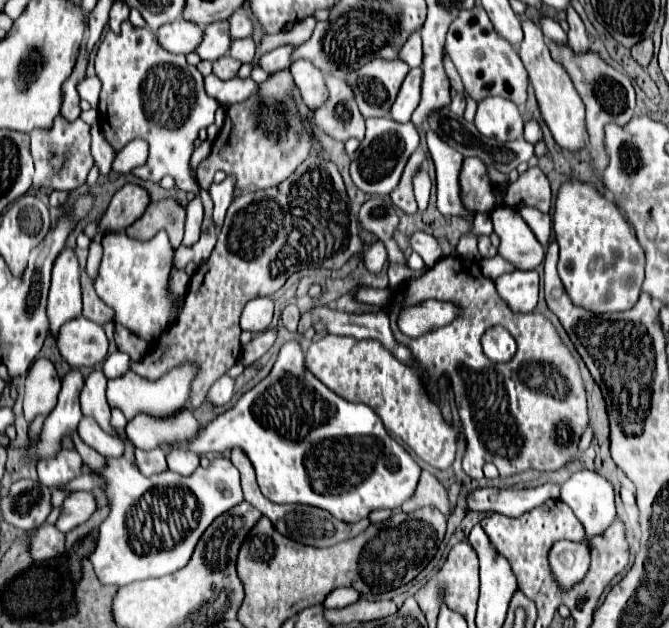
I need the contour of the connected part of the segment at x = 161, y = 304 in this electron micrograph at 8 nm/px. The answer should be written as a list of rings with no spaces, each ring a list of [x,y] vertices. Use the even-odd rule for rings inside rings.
[[[166,230],[158,232],[152,240],[140,242],[130,238],[126,232],[110,232],[102,238],[102,264],[100,274],[94,282],[96,294],[114,310],[114,322],[128,328],[132,334],[154,340],[158,338],[174,312],[174,298],[168,294],[168,278],[172,270],[174,250],[166,246]],[[172,252],[172,254],[162,254]]]

